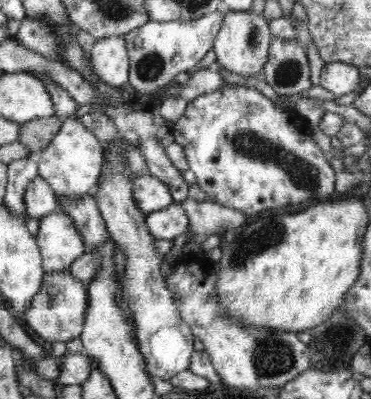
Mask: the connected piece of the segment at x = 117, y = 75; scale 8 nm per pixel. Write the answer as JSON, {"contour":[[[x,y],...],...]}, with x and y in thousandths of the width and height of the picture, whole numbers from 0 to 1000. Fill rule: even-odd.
{"contour":[[[332,90],[259,98],[245,155],[267,198],[291,213],[318,218],[345,206],[350,150]]]}

